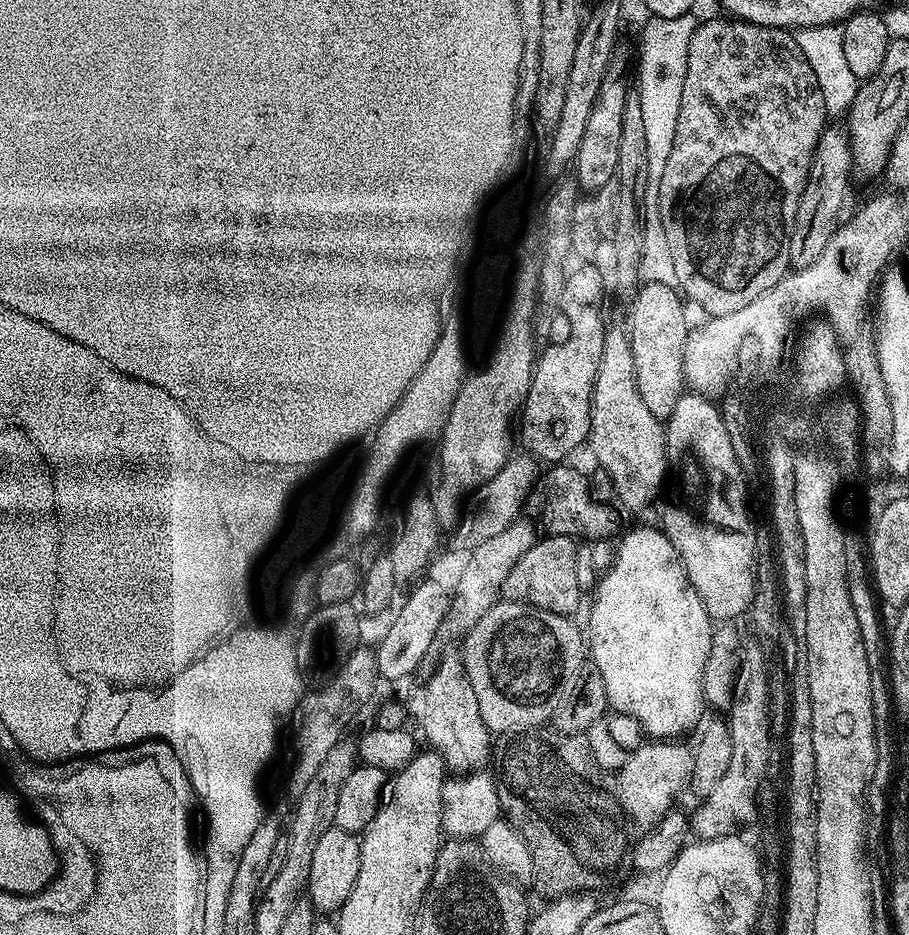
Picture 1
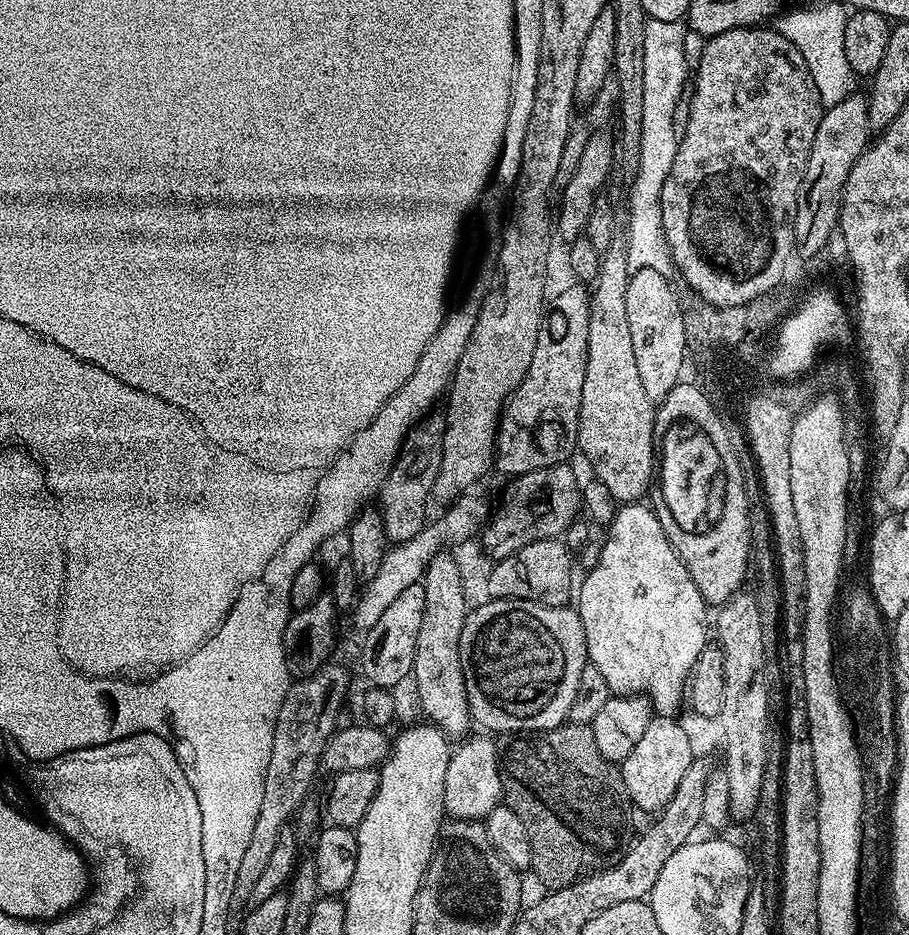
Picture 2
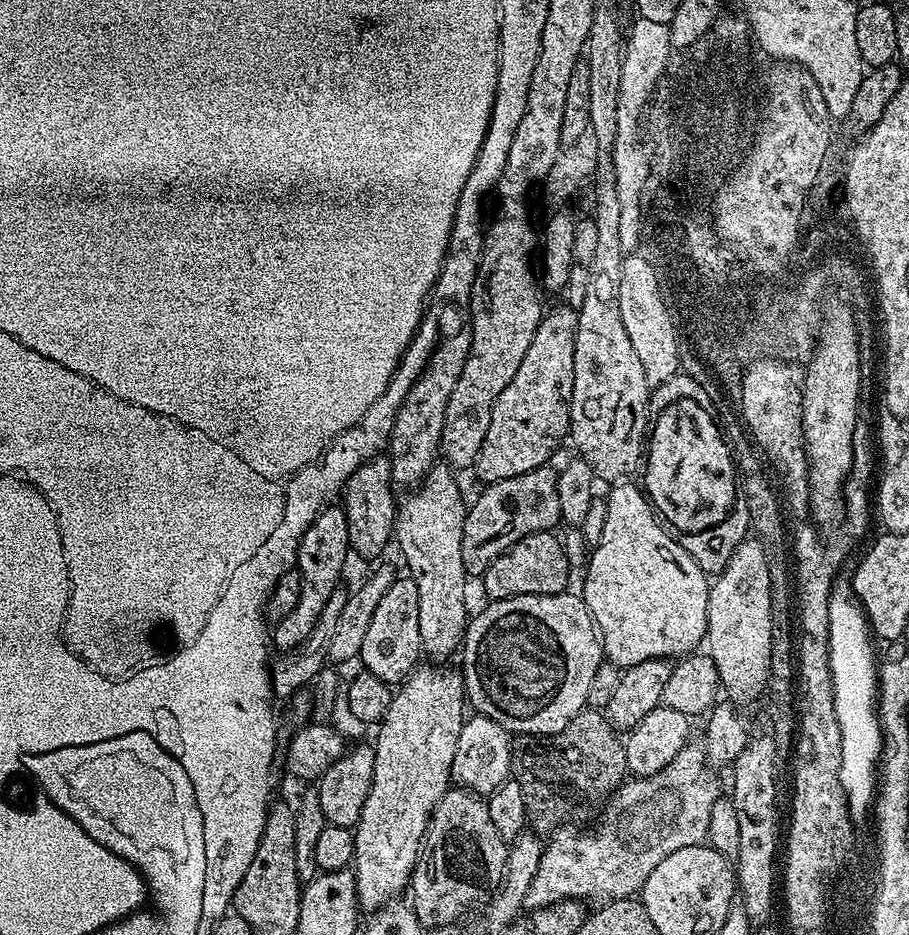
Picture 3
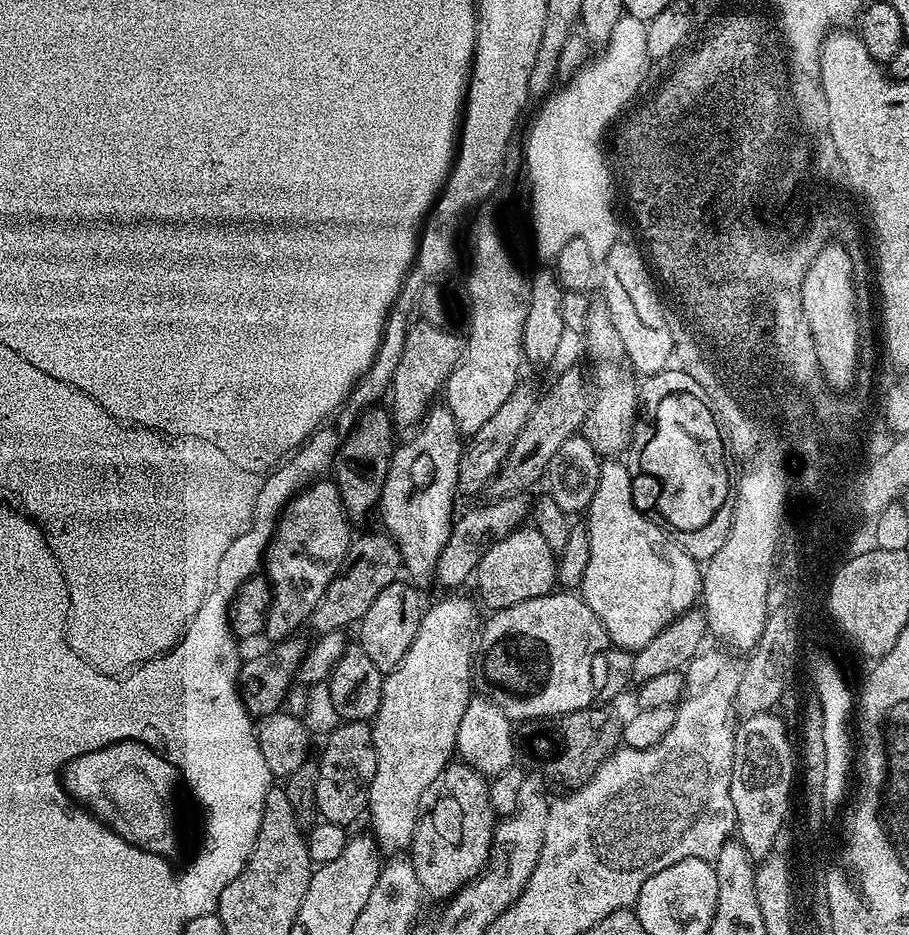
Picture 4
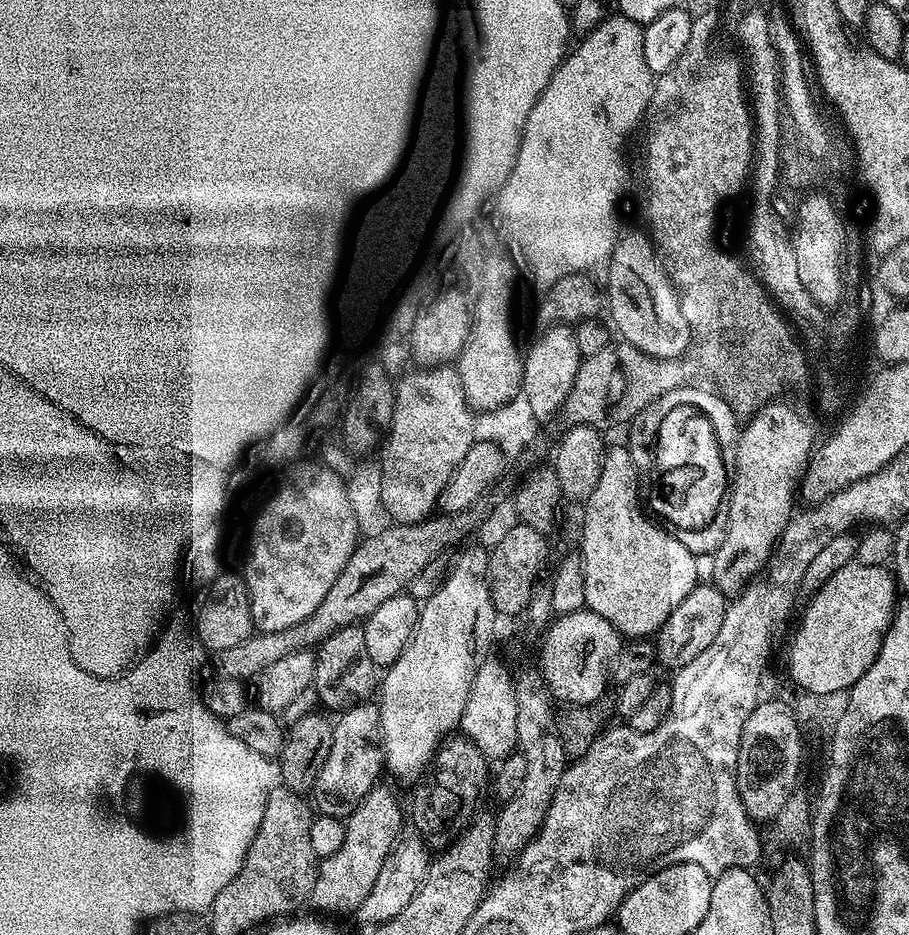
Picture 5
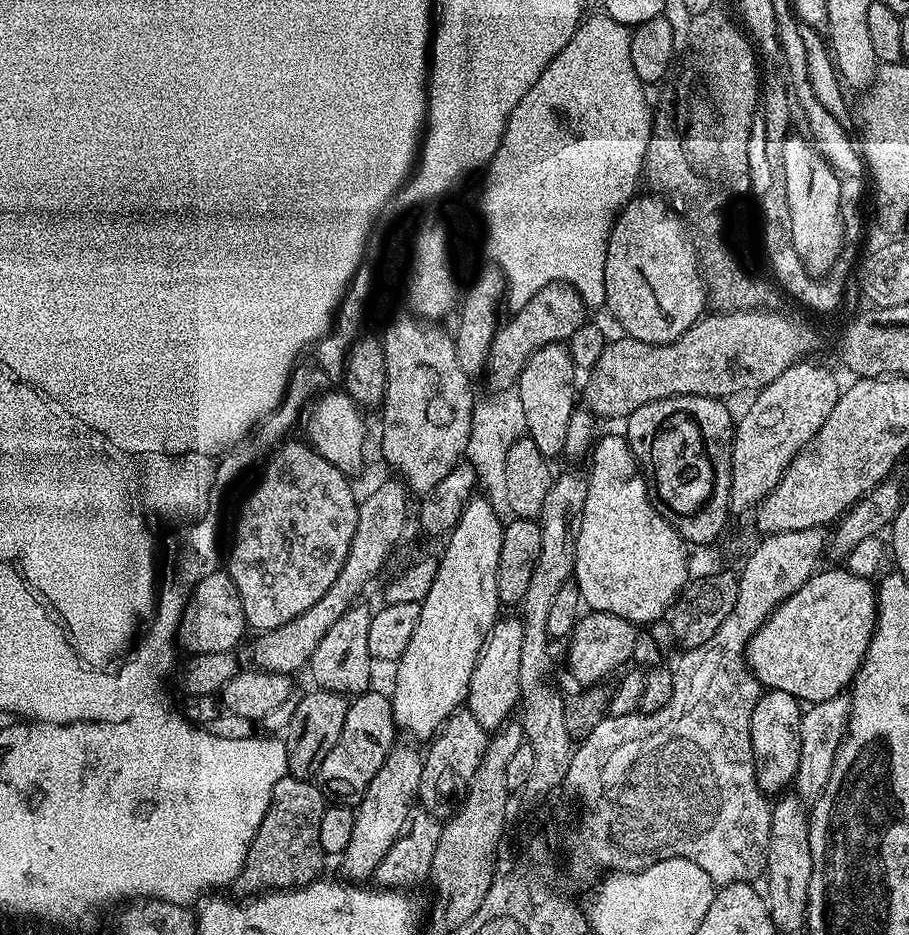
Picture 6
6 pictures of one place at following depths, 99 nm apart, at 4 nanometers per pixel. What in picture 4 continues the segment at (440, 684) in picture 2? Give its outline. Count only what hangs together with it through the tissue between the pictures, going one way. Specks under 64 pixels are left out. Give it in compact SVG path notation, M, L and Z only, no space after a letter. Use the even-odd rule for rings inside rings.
M432 406L423 416L418 427L411 433L405 444L395 445L395 452L389 462L389 472L386 474L385 485L382 486L381 498L378 505L378 515L384 523L383 531L392 537L400 551L403 571L407 579L415 584L417 589L433 587L436 578L436 567L452 533L454 515L452 503L458 497L458 470L462 455L462 437L454 422L454 414L450 414L447 406Z

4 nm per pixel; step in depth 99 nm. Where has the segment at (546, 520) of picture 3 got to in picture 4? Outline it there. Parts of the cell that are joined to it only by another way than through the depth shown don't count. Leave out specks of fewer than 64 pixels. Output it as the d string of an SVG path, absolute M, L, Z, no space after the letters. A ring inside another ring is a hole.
M519 494L507 496L501 500L492 500L484 504L481 508L474 508L466 513L464 517L457 519L452 525L452 533L442 550L436 567L435 583L441 584L444 590L456 590L459 584L464 584L473 579L476 575L476 567L480 561L480 555L488 549L494 542L506 538L515 528L521 527L525 523L524 515L529 515L530 500L528 496Z

